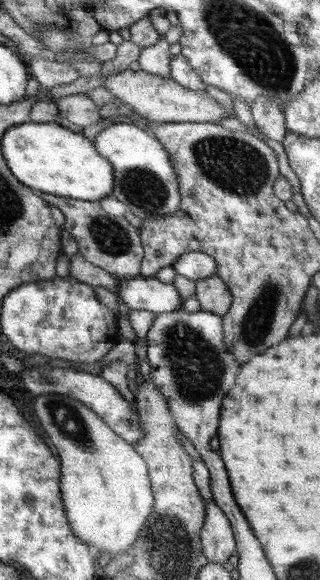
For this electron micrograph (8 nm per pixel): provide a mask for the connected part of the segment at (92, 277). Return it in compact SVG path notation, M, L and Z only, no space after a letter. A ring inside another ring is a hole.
M80 252L70 258L68 277L90 286L103 286L114 293L120 288L120 281L113 274L94 266Z

